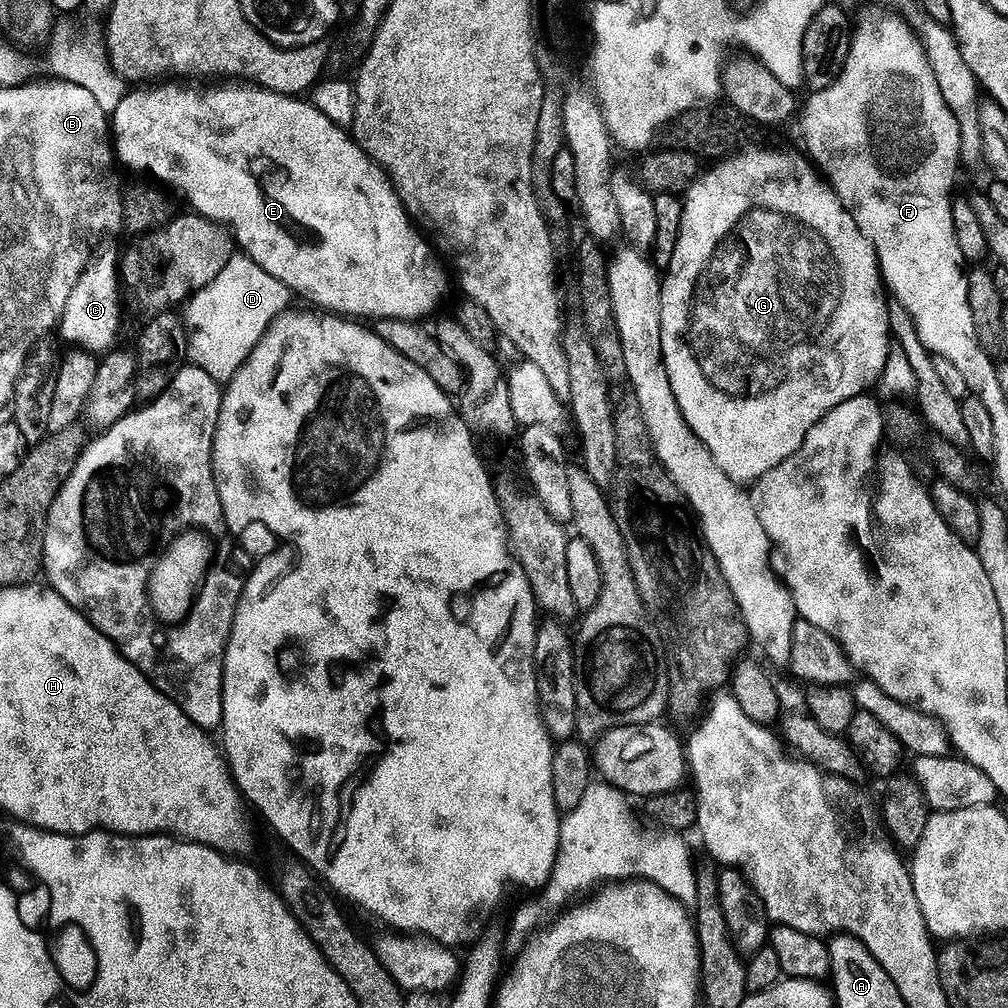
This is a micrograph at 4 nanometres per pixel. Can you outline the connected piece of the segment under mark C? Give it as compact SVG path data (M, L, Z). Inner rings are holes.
M101 247L94 259L82 270L78 282L70 290L70 298L66 298L64 313L58 321L58 332L61 332L77 349L93 354L104 354L117 343L116 331L120 328L120 268L116 265L116 252L112 248Z

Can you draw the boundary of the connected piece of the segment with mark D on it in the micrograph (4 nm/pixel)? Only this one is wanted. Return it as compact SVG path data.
M243 254L233 255L226 262L226 266L212 279L202 290L198 290L193 296L188 297L183 305L182 319L185 328L188 329L188 358L187 363L194 368L206 370L210 378L214 378L217 384L224 386L231 380L238 369L244 365L244 360L254 350L254 346L262 338L275 316L281 312L289 311L288 304L294 300L294 294L285 284L278 282L274 274L268 274L266 270Z

